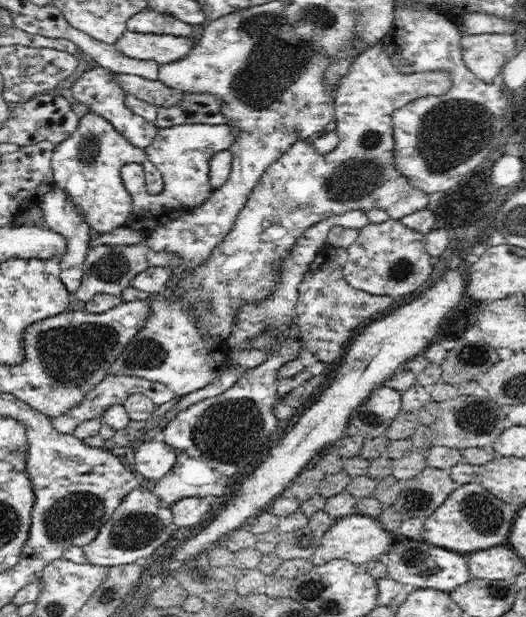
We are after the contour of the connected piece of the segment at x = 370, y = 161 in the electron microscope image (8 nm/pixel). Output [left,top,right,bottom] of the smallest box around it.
[178,42,451,346]

